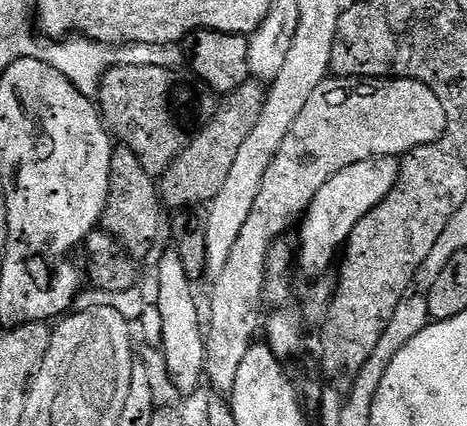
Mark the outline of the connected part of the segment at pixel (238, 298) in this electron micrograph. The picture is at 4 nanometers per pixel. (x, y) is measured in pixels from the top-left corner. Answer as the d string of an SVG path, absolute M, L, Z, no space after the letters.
M327 78L323 84L312 90L312 98L304 102L304 110L300 110L300 118L288 130L276 158L272 158L272 166L268 166L268 174L264 174L264 182L260 186L260 194L256 194L256 202L252 202L252 214L248 214L248 222L240 230L240 238L236 238L236 246L232 246L232 254L228 254L228 262L224 262L222 271L217 273L214 289L210 292L210 305L205 305L201 313L202 335L206 337L205 379L211 380L222 394L229 393L236 382L236 370L239 363L244 362L244 354L248 354L250 345L255 343L254 331L259 331L258 311L264 305L265 275L267 269L267 253L279 239L277 237L289 226L290 220L297 221L305 213L306 208L316 198L316 190L332 178L332 174L340 174L344 166L352 166L352 162L364 162L373 156L393 156L401 158L406 153L425 144L431 144L446 133L446 111L424 86L415 80L395 80L393 78Z

